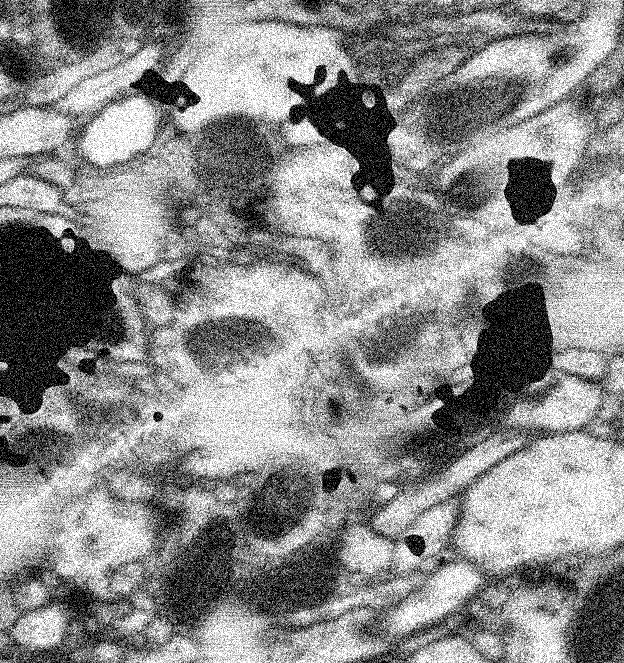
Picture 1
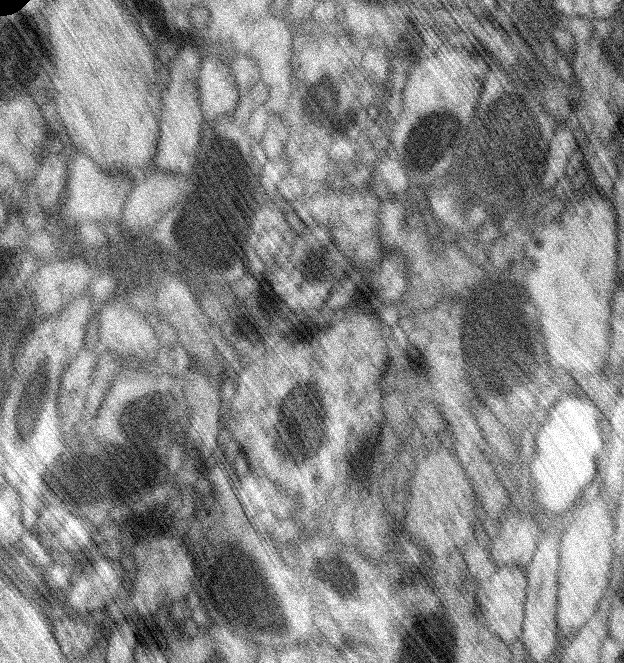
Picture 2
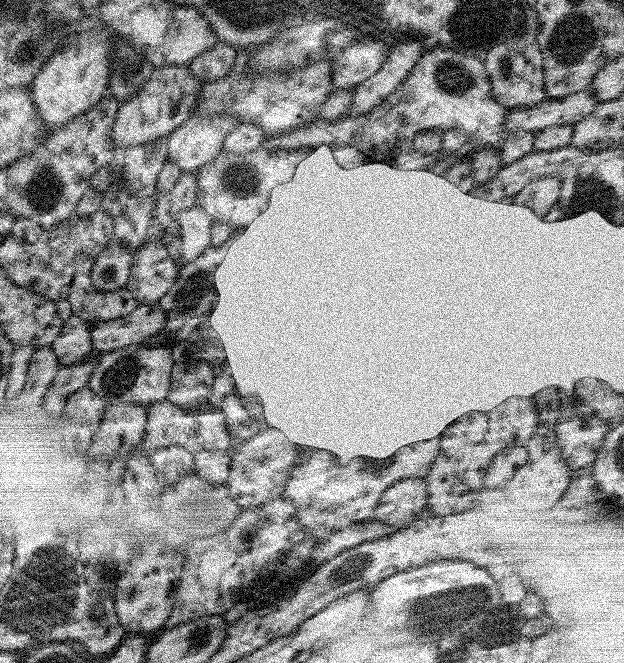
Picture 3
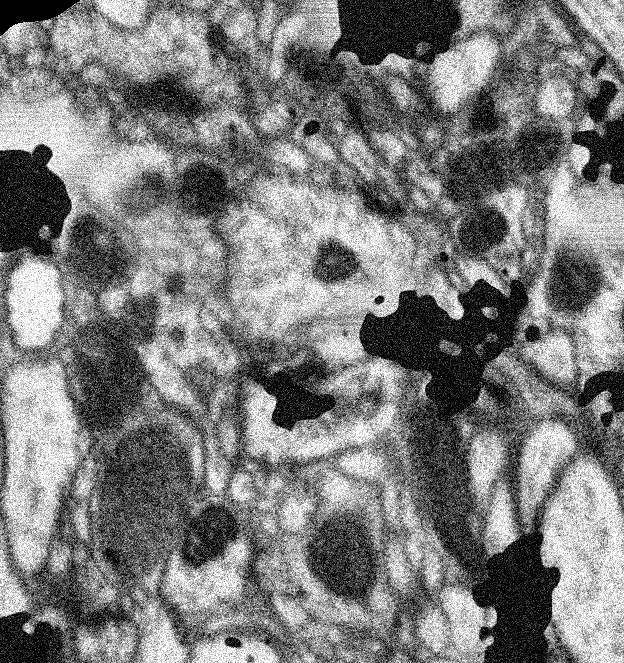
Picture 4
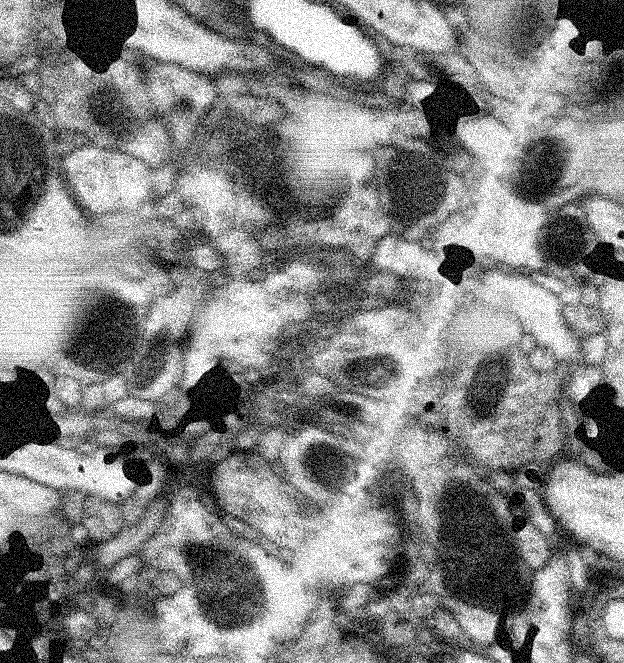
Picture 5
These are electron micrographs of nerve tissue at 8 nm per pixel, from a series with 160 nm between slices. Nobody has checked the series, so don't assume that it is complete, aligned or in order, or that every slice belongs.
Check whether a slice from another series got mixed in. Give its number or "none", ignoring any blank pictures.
3

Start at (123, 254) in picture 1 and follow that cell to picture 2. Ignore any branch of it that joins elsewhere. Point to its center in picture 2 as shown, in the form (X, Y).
(443, 508)

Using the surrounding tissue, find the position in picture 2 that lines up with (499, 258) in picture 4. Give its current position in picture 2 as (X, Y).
(125, 384)

